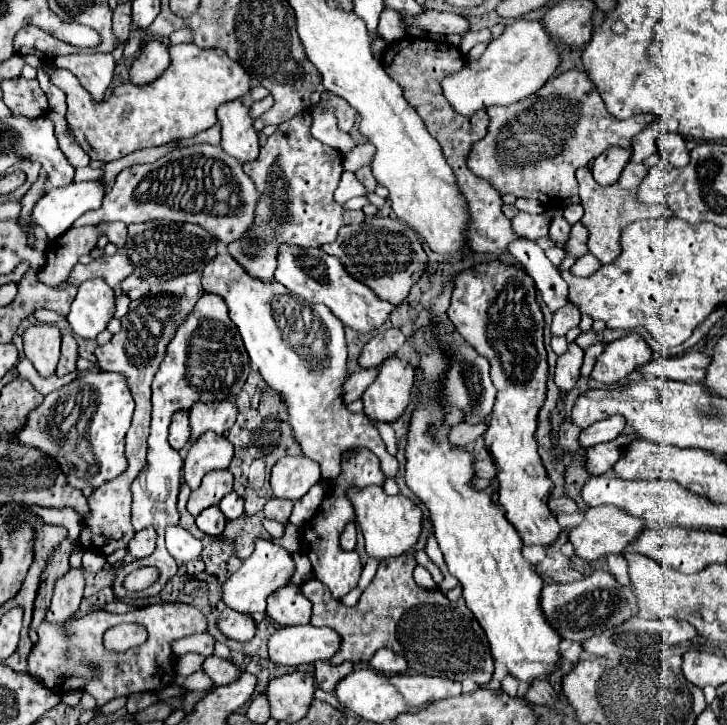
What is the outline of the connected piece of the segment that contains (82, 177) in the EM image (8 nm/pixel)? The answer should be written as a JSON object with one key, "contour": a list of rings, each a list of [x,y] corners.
{"contour":[[[90,166],[77,168],[75,170],[74,182],[98,180],[103,175],[103,169],[93,169]]]}

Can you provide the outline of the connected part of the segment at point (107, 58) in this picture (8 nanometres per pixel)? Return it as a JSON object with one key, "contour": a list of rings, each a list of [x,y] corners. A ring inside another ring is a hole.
{"contour":[[[89,53],[89,55],[63,55],[55,59],[55,65],[69,69],[95,101],[103,99],[105,89],[113,79],[115,59],[111,53]]]}

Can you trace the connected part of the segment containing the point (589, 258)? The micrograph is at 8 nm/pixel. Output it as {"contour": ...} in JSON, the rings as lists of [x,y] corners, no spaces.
{"contour":[[[591,253],[578,258],[570,268],[570,272],[575,276],[588,277],[601,267],[600,261]]]}

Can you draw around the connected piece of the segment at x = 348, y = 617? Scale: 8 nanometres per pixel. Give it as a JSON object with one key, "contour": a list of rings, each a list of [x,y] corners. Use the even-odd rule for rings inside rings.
{"contour":[[[413,553],[381,561],[377,575],[363,591],[355,607],[341,605],[317,579],[301,585],[303,595],[313,603],[313,626],[331,627],[341,635],[341,649],[331,659],[331,663],[367,663],[377,649],[385,647],[405,657],[411,671],[451,681],[471,679],[479,687],[487,685],[493,675],[493,655],[489,653],[485,631],[473,613],[465,607],[463,599],[453,603],[441,591],[427,591],[417,587],[413,581],[415,565],[417,563]]]}

